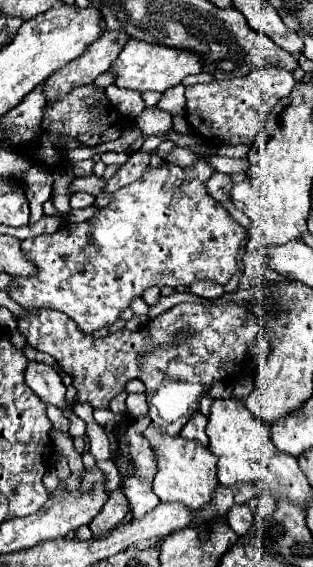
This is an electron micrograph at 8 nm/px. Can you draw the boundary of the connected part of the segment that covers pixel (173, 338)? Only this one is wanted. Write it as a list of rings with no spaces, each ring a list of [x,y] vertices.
[[[234,302],[222,306],[178,304],[136,332],[122,328],[100,340],[80,332],[74,320],[56,310],[28,312],[18,322],[18,328],[32,348],[54,356],[60,368],[72,376],[78,402],[90,402],[94,408],[108,408],[108,402],[124,390],[128,378],[140,378],[146,384],[148,414],[136,420],[130,418],[124,432],[132,474],[122,478],[120,488],[130,502],[132,518],[142,518],[160,504],[152,490],[156,454],[144,430],[148,426],[158,426],[164,434],[178,436],[182,426],[198,410],[198,396],[208,392],[214,382],[237,375],[240,364],[242,368],[247,359],[248,350],[262,334],[260,320]]]

